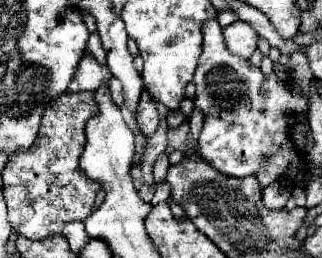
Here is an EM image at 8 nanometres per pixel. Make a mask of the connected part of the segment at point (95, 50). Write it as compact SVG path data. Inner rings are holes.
M94 32L94 34L90 34L90 40L88 40L88 48L86 48L86 52L90 52L98 62L106 62L106 52L104 52L104 48L102 48L102 42L100 42L100 36L98 36L98 32Z

